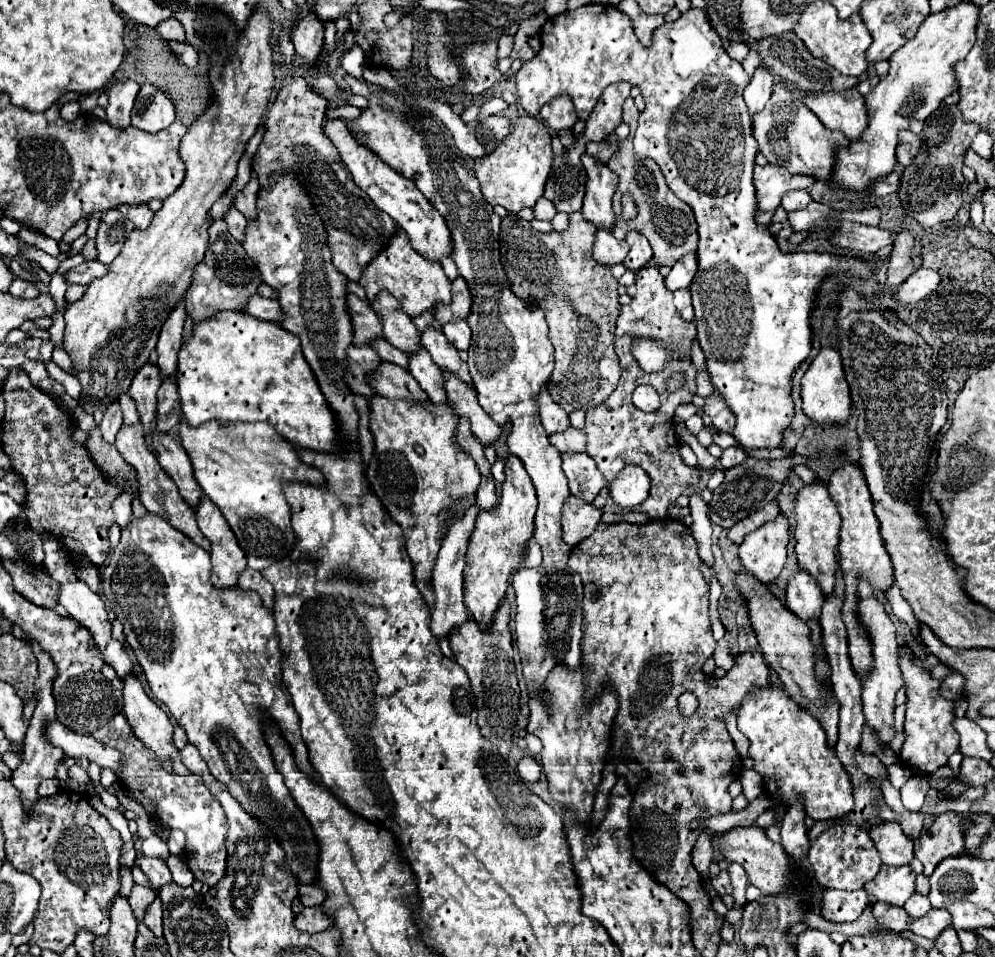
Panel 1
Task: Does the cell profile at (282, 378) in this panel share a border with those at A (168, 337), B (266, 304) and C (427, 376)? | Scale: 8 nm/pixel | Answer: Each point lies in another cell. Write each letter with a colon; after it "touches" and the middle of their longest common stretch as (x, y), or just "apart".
A: touches (176, 360)
B: touches (257, 318)
C: apart

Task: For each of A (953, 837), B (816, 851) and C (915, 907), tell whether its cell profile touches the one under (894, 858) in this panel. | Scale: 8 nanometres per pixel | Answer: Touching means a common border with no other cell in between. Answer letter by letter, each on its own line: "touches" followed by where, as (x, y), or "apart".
A: touches (913, 848)
B: touches (875, 847)
C: apart

